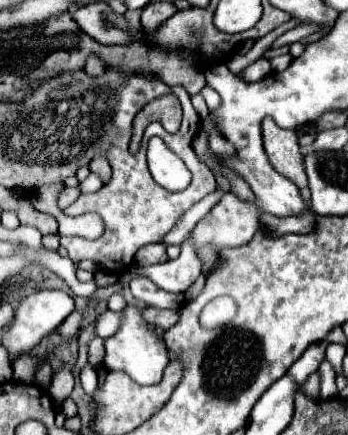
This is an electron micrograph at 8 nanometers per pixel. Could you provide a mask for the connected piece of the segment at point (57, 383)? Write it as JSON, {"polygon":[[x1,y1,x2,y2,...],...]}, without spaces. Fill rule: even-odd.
{"polygon":[[62,368,60,372,54,374,52,378,52,384,50,384,50,394,52,394,52,400,60,406,72,392,74,388,74,376,68,368]]}

